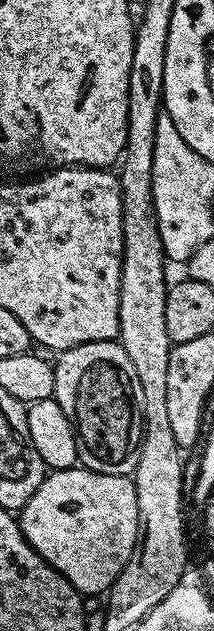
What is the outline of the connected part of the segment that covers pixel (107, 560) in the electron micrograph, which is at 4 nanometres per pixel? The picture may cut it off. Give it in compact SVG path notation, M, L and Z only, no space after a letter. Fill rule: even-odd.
M84 466L50 471L39 490L35 490L35 494L31 494L29 501L19 510L19 523L25 541L82 594L104 593L124 570L137 546L138 518L137 487L129 476L99 474Z

